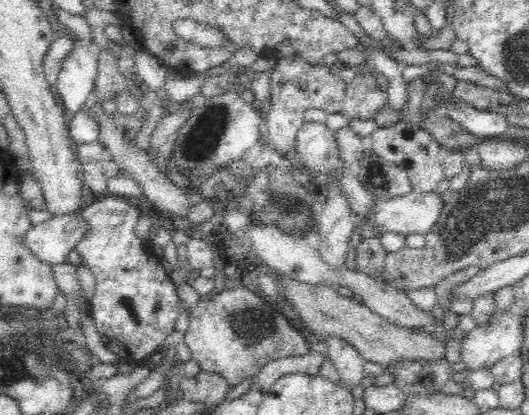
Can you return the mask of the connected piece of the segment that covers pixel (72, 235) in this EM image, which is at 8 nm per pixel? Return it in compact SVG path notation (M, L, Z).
M79 213L67 217L53 217L33 226L20 241L39 261L54 266L63 264L67 255L86 230Z

